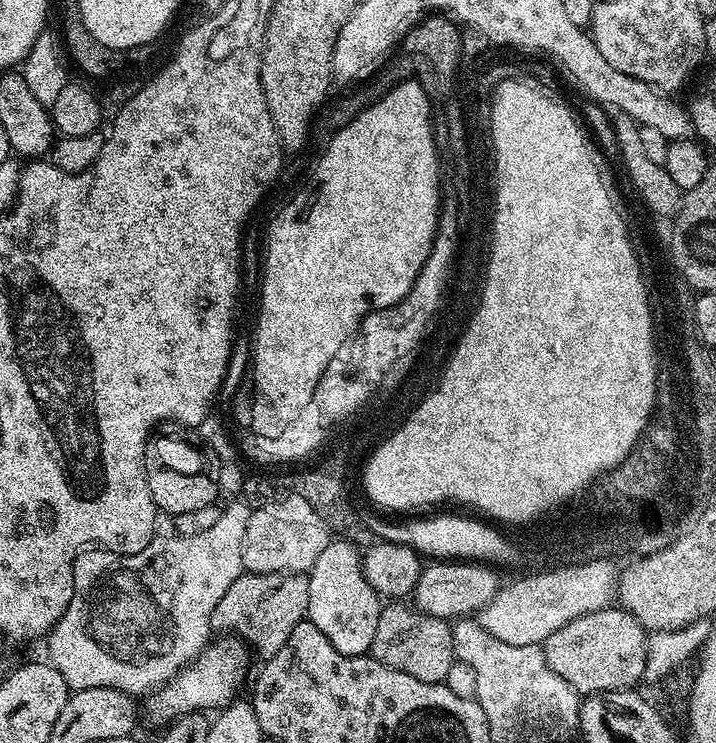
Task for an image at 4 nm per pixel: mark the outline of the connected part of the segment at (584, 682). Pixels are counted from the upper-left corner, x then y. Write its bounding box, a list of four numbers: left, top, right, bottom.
[542,606,648,694]

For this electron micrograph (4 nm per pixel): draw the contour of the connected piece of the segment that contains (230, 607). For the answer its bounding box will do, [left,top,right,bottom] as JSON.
[212,572,308,658]

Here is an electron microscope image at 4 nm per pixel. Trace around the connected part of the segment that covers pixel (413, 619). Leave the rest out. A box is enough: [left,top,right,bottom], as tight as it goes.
[370,602,457,684]

